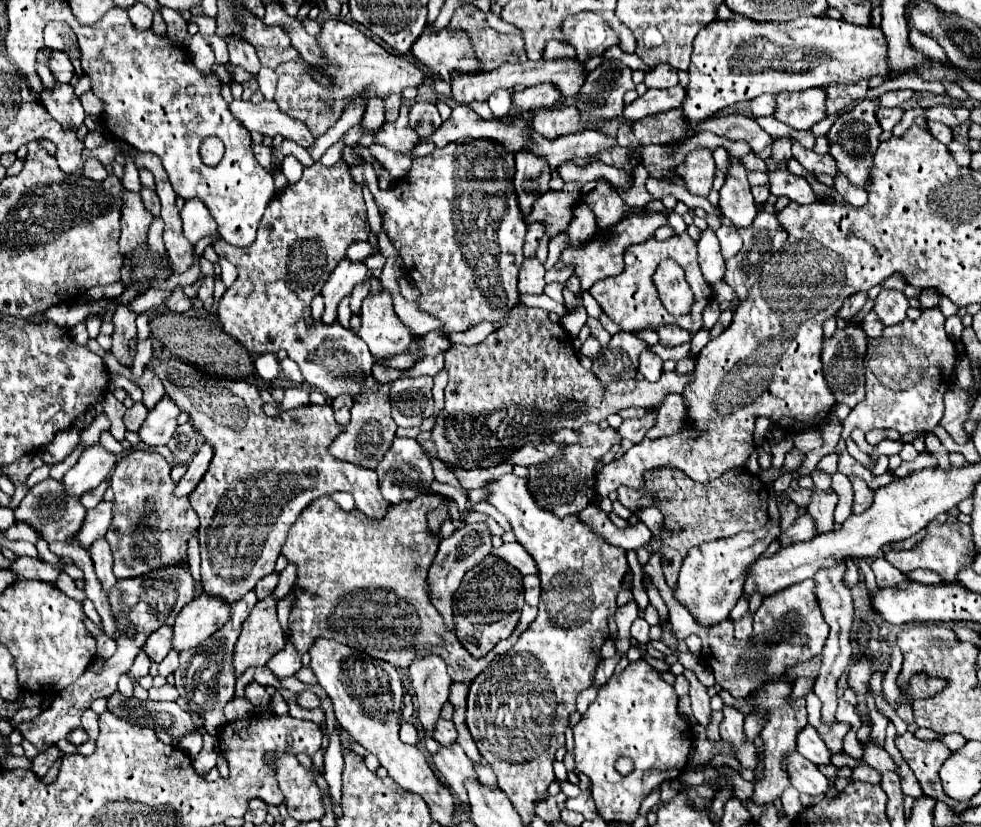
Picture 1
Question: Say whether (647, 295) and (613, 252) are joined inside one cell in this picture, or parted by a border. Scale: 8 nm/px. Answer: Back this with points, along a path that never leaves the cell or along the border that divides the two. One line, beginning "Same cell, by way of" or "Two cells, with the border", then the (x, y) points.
Two cells, with the border (589, 290), (591, 286), (595, 285), (595, 282), (621, 274), (624, 270), (624, 253), (629, 246), (654, 238)

